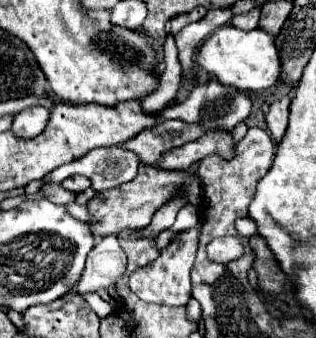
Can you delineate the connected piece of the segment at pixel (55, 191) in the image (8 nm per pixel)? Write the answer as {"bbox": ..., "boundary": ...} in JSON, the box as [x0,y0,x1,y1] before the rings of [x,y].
{"bbox":[36,184,78,206],"boundary":[[[46,184],[46,186],[36,194],[36,198],[46,198],[46,200],[50,200],[50,202],[54,202],[54,204],[64,204],[64,206],[70,204],[70,202],[74,202],[76,196],[78,196],[78,192],[66,190],[62,184]]]}

